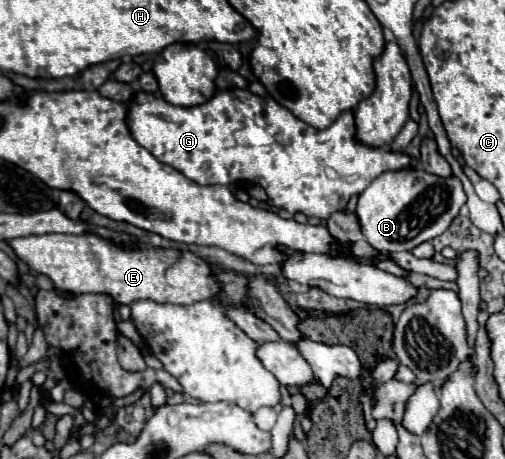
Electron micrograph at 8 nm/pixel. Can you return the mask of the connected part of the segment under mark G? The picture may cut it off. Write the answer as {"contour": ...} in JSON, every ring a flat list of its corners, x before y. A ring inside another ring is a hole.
{"contour":[[233,88,233,90,219,90,203,104,197,106,173,106,163,98,157,98,153,94,147,94,143,90,135,92,133,98,127,102,127,118,125,118,131,136,147,148,159,162,173,166,175,170,183,172,189,180,207,186,207,184,221,184,231,186,239,180,253,182,263,186,263,190,273,206,283,208,291,214,303,212,305,216,315,216,319,220,327,220,333,212,345,210,351,196,359,196,379,174,387,170,409,170,411,168,411,156,405,152,397,152,391,148,373,148,365,146,355,136,355,116,353,112,343,112,329,128,317,130,303,120,295,118,287,108,279,106,271,96,255,96,249,90],[251,118,257,126,263,126,273,138,275,144,271,146,239,146,233,138,233,132,243,126,243,120]]}

